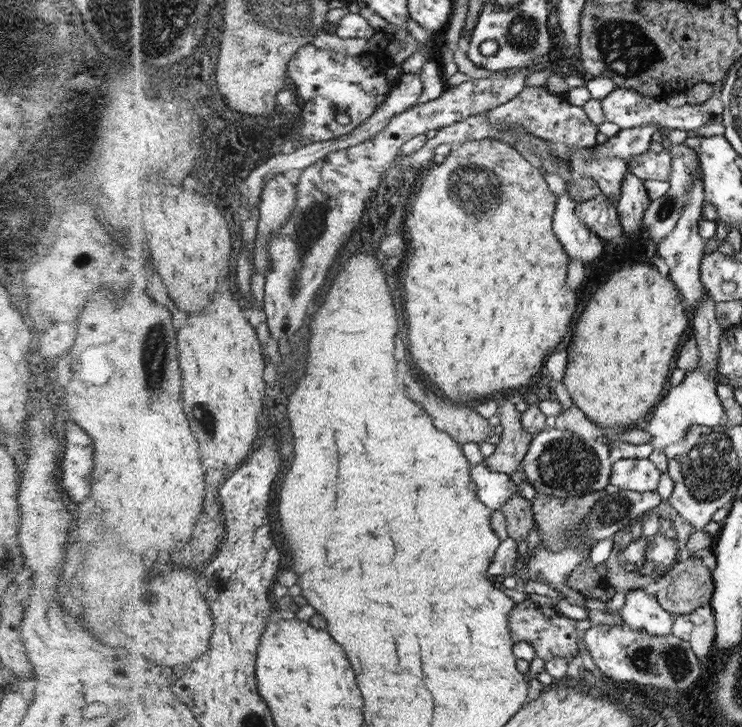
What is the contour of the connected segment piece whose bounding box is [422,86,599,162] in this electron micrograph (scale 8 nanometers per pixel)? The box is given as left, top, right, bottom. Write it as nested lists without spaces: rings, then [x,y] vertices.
[[[525,86],[524,90],[516,95],[516,98],[509,100],[506,104],[439,129],[436,136],[430,138],[423,146],[424,150],[430,150],[430,152],[422,152],[422,156],[430,154],[426,160],[434,160],[432,158],[432,156],[436,156],[434,148],[440,144],[452,144],[454,142],[464,144],[484,138],[492,138],[493,140],[506,140],[508,138],[509,143],[517,143],[510,136],[512,129],[516,125],[522,125],[531,134],[546,140],[548,145],[550,145],[552,155],[562,159],[564,162],[570,162],[572,149],[594,145],[599,128],[598,125],[592,124],[588,120],[588,116],[582,110],[582,106],[576,106],[568,101],[567,93],[555,94],[544,87]]]

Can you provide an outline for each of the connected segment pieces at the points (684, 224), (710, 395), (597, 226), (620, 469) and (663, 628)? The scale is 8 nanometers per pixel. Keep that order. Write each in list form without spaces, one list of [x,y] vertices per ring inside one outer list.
[[[690,147],[692,152],[695,152],[698,165],[696,165],[696,174],[700,174],[700,179],[696,179],[688,193],[686,193],[686,205],[684,210],[678,219],[674,230],[663,238],[662,242],[658,244],[657,252],[660,256],[665,258],[666,263],[669,266],[668,277],[676,283],[678,291],[680,291],[680,297],[684,300],[688,300],[688,307],[692,307],[692,314],[698,311],[698,307],[702,305],[704,301],[704,287],[700,282],[700,262],[702,262],[702,256],[704,256],[704,244],[705,241],[699,235],[698,232],[698,220],[702,220],[702,206],[704,206],[705,194],[704,194],[704,177],[700,170],[700,159],[698,159],[698,151],[695,151]]]
[[[699,364],[693,372],[686,373],[683,382],[675,388],[669,388],[668,396],[660,402],[656,411],[652,414],[652,418],[644,429],[650,432],[652,439],[650,444],[653,448],[660,450],[670,446],[670,444],[678,444],[684,442],[686,432],[690,426],[707,426],[713,427],[720,425],[724,418],[724,409],[718,394],[716,393],[716,384],[709,380],[704,373],[702,366]]]
[[[600,193],[586,202],[576,204],[576,215],[580,220],[605,239],[612,239],[623,234],[616,203],[610,197]]]
[[[621,458],[613,463],[610,483],[620,490],[654,492],[660,476],[660,470],[648,458]]]
[[[633,589],[625,596],[625,603],[619,610],[625,624],[650,635],[671,633],[675,623],[673,614],[662,608],[656,595],[648,594],[643,589]]]

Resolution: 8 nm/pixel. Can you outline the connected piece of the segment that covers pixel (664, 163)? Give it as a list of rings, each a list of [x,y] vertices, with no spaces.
[[[646,150],[628,160],[627,171],[632,171],[642,180],[667,181],[672,174],[672,156],[667,150],[661,152]]]

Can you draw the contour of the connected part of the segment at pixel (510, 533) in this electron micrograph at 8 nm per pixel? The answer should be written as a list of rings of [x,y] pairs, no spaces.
[[[514,493],[502,507],[507,522],[507,536],[514,539],[516,544],[525,540],[533,527],[532,502],[522,497],[520,493]]]

